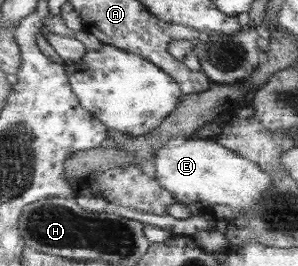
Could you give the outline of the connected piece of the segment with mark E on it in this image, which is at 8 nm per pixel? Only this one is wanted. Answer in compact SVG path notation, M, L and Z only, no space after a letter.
M190 137L178 146L165 143L152 160L156 164L156 179L161 186L173 192L178 202L191 208L198 203L198 206L212 209L214 205L228 205L233 211L244 211L259 203L273 187L270 172L216 139Z

